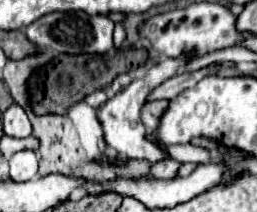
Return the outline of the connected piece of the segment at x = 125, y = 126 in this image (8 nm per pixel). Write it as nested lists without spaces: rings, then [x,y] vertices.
[[[161,56],[161,62],[155,64],[155,66],[149,70],[149,74],[147,74],[145,78],[133,80],[123,92],[115,94],[113,98],[109,98],[109,100],[101,106],[99,120],[101,120],[101,124],[103,124],[105,142],[107,142],[111,148],[115,148],[121,156],[125,156],[125,158],[145,158],[145,160],[149,160],[149,162],[157,162],[157,160],[161,160],[161,158],[167,158],[165,152],[161,152],[153,142],[149,142],[149,140],[145,138],[147,130],[145,130],[145,126],[143,126],[139,114],[141,114],[141,106],[143,106],[145,96],[147,96],[155,86],[159,86],[161,82],[169,80],[171,76],[175,76],[177,68],[181,68],[187,60],[189,60],[187,56],[179,56],[179,58],[165,58],[165,56]]]

